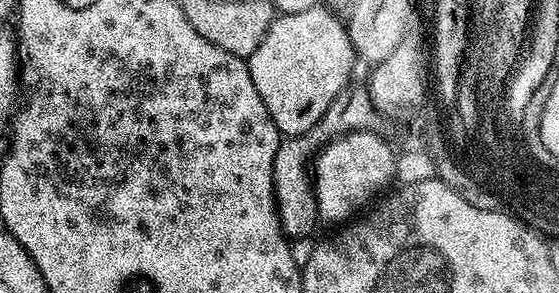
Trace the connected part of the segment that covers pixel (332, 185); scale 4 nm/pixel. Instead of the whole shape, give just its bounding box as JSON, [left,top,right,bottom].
[312,131,395,223]

